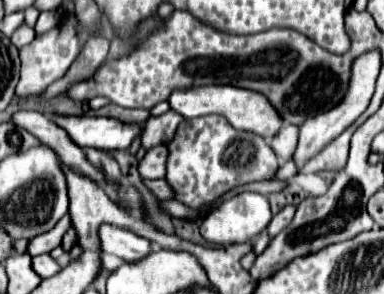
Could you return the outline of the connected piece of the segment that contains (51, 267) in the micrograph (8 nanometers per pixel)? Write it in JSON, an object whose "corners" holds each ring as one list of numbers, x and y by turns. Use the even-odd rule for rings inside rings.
{"corners":[[41,254,41,256,35,256,35,258,33,258,33,270,35,270,41,278,55,276,55,272,57,272,59,268,61,268,61,266,59,266,49,254]]}

